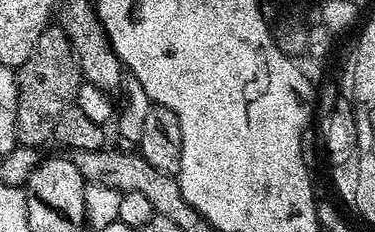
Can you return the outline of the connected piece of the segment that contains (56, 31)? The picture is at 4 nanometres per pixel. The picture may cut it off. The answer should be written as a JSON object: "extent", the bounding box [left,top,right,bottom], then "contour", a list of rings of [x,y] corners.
{"extent":[16,25,80,149],"contour":[[[60,25],[44,28],[32,53],[16,71],[16,137],[21,146],[42,149],[46,142],[49,144],[53,140],[60,113],[64,113],[78,97],[80,72],[75,63],[74,50],[64,29]]]}

